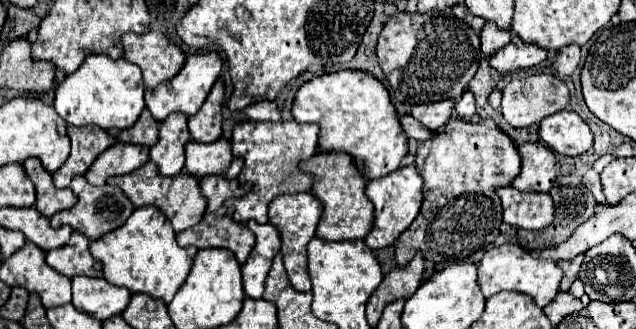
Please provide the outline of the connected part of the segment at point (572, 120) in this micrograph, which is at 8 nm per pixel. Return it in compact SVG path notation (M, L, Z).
M563 110L541 120L541 140L563 156L585 154L593 146L593 134L577 112Z

